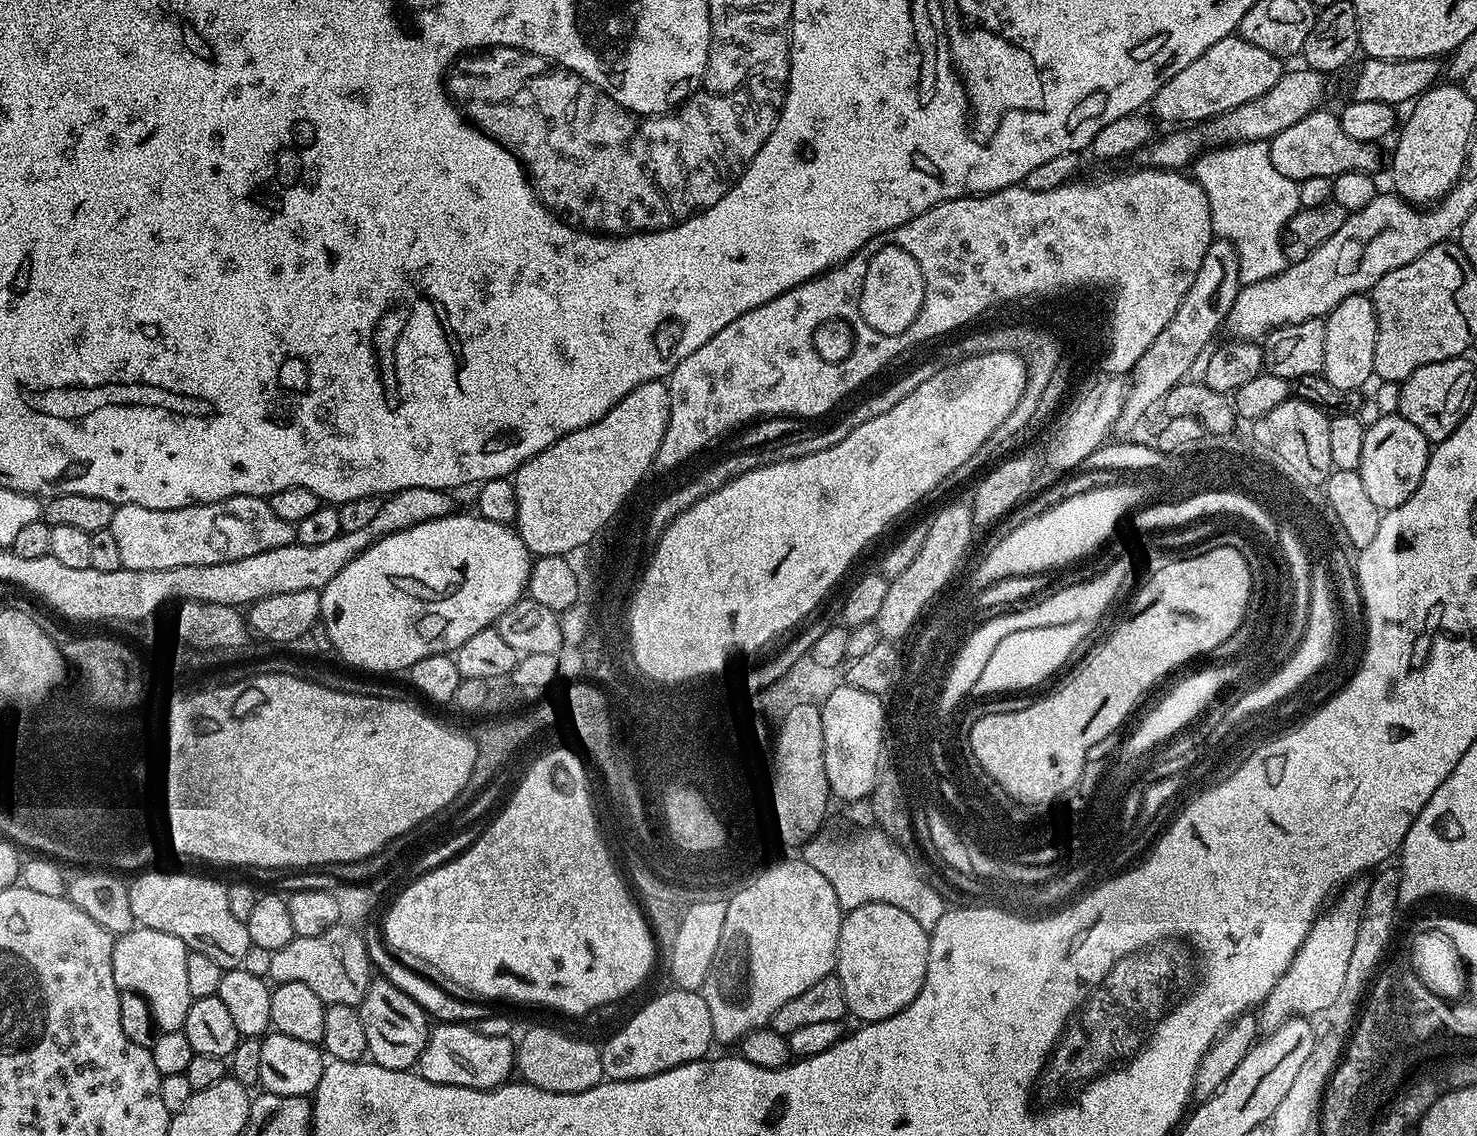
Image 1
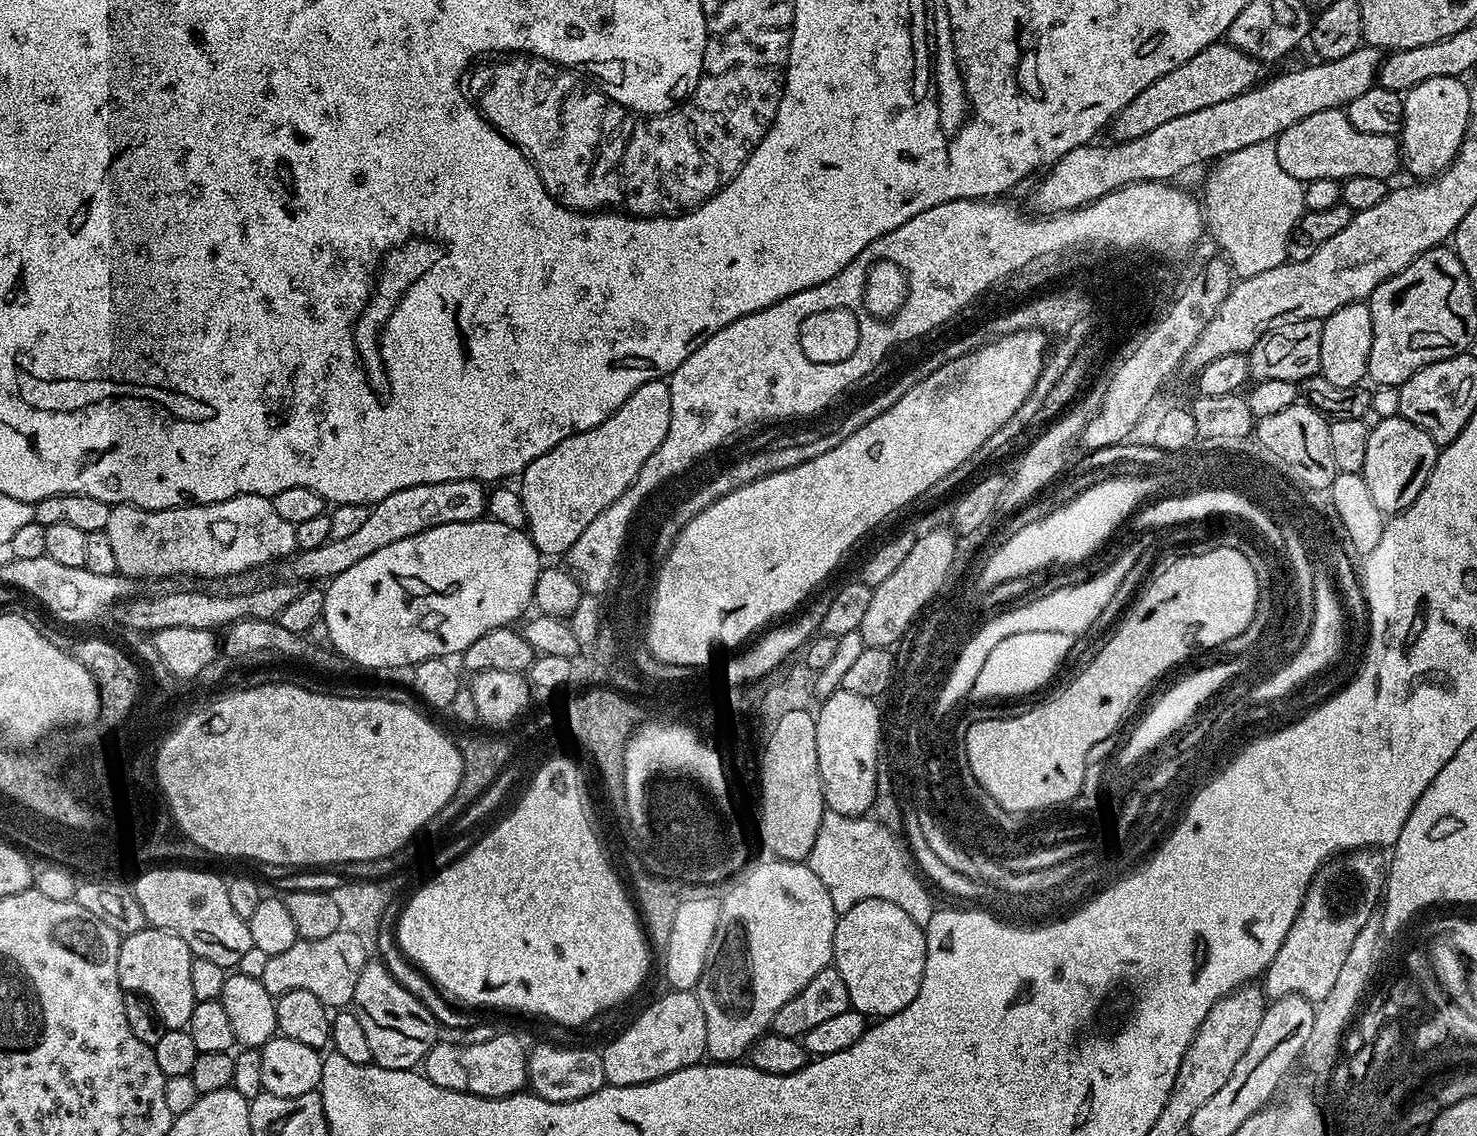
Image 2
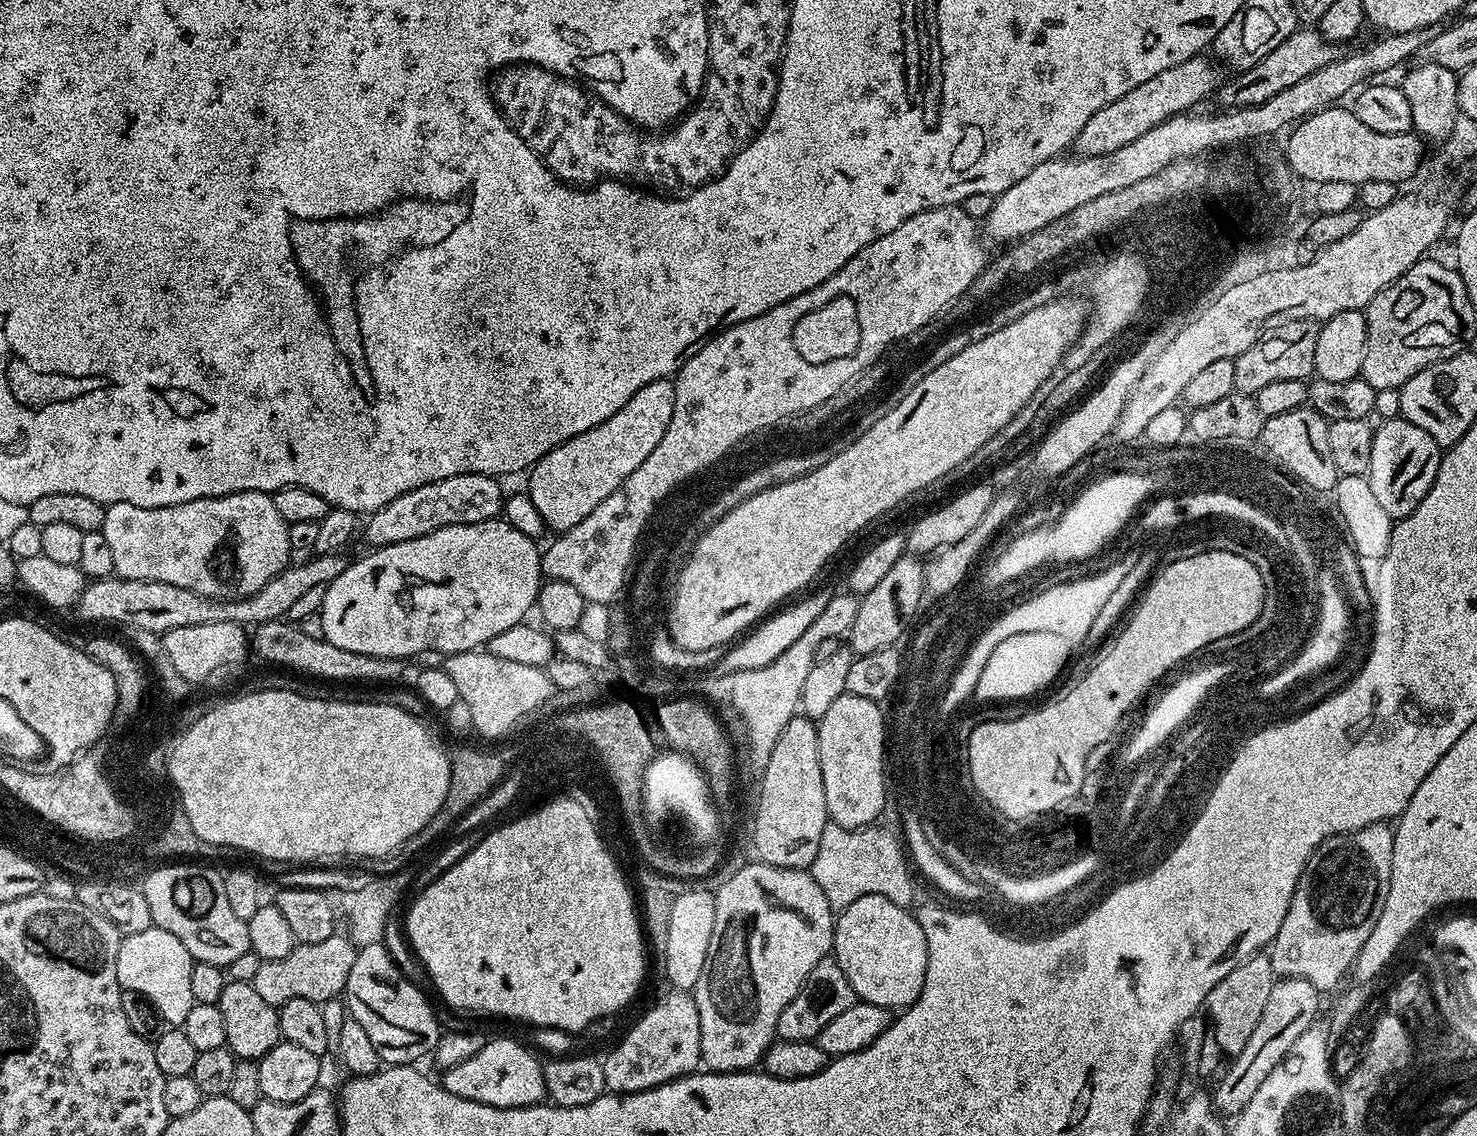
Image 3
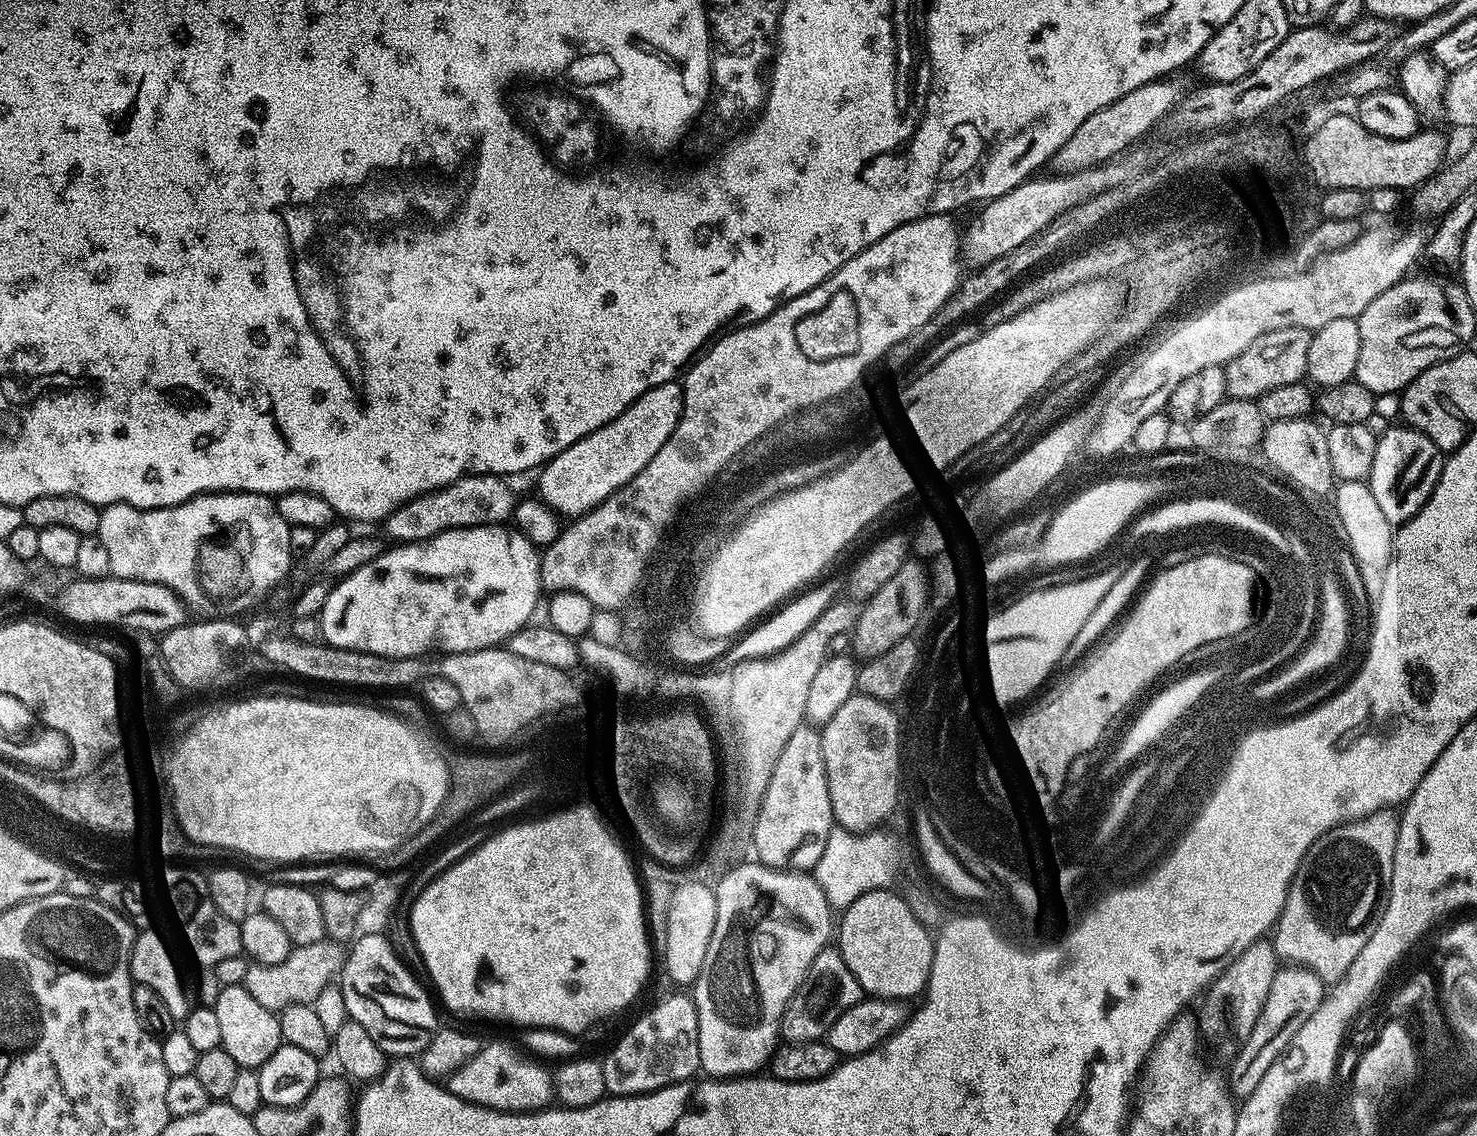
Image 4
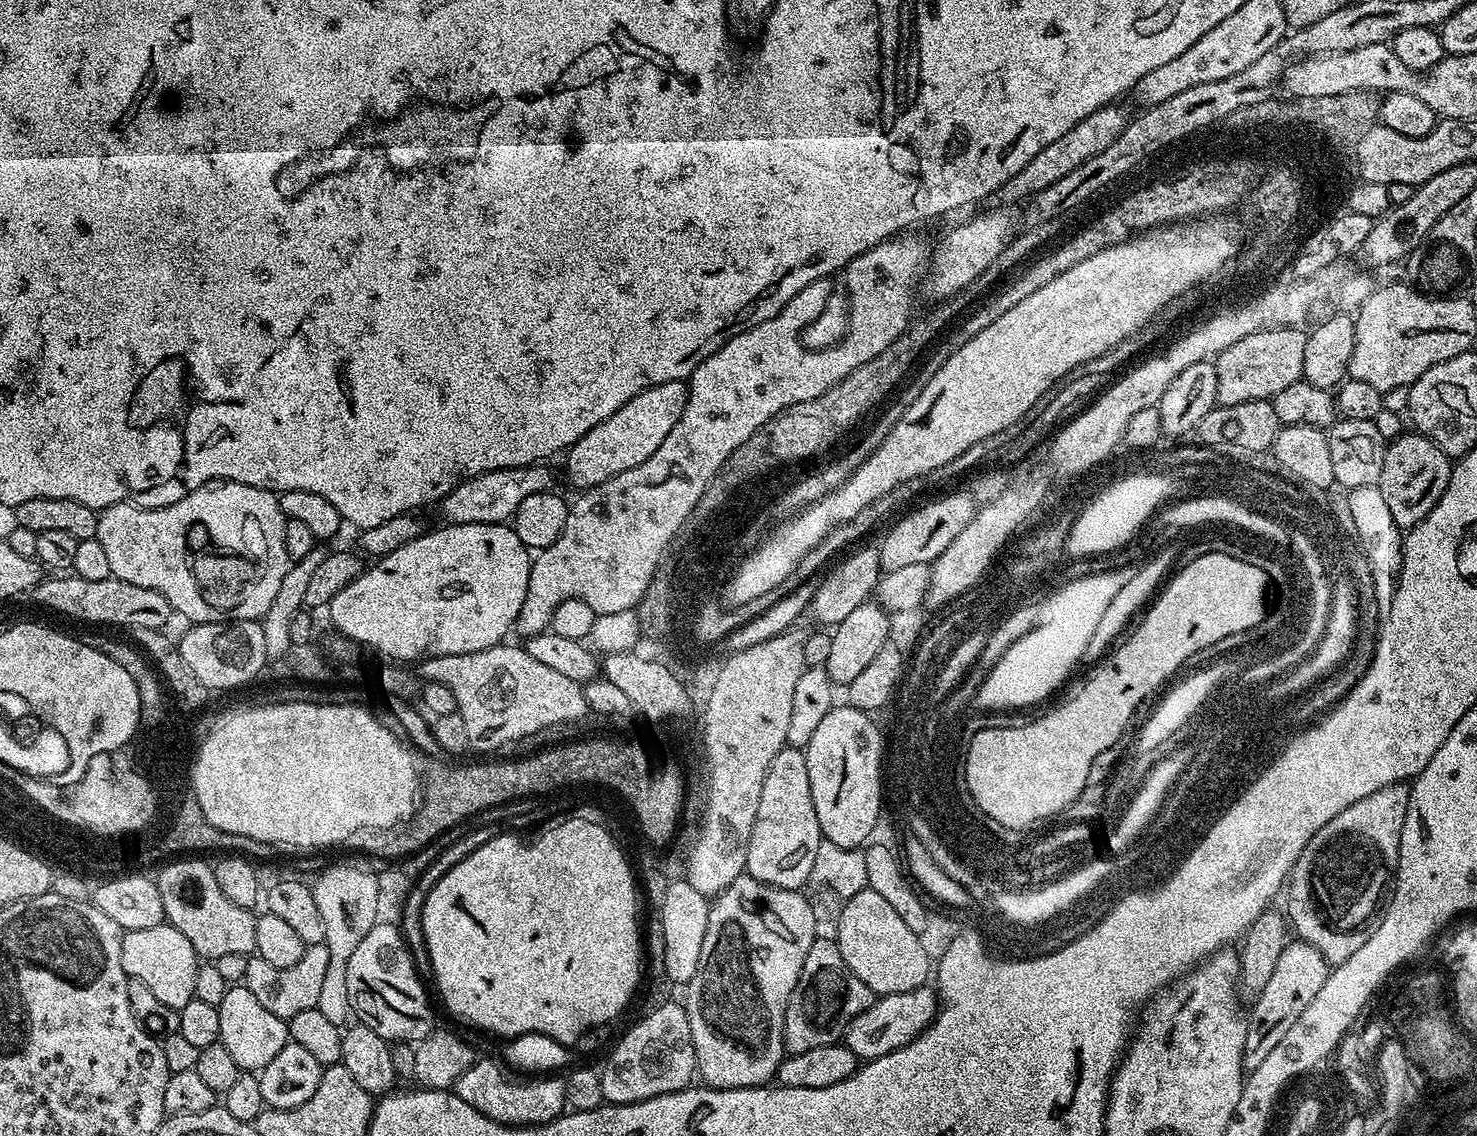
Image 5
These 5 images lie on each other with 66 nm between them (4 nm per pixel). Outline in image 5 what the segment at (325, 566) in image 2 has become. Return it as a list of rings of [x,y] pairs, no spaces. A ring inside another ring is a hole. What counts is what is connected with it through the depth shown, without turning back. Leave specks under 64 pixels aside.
[[[547,463],[528,464],[524,468],[499,468],[493,472],[483,472],[480,476],[471,476],[439,501],[438,509],[445,516],[448,524],[502,524],[513,519],[519,506],[532,494],[549,491],[552,485],[552,472]]]

